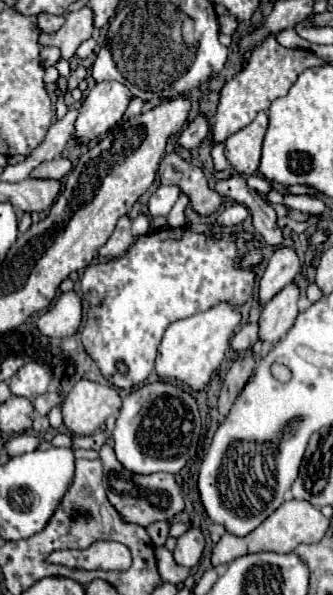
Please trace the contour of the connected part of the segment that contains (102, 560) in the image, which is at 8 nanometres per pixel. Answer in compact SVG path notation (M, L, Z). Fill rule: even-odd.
M96 542L86 550L60 550L54 552L48 562L62 564L68 568L80 570L114 570L122 572L128 570L132 564L130 550L120 542Z

